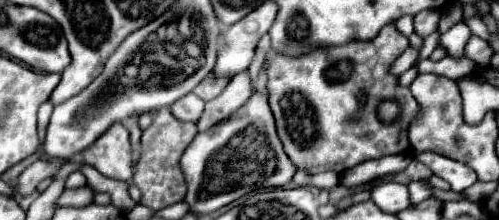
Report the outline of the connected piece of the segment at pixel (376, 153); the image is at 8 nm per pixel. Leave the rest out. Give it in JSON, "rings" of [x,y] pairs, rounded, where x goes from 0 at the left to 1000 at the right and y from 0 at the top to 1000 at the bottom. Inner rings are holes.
{"rings":[[[776,105],[747,186],[631,223],[611,259],[535,259],[539,477],[571,695],[599,777],[623,795],[667,777],[683,795],[723,732],[824,686],[816,586],[844,514],[844,477],[836,477],[824,405],[800,386],[800,350],[780,323],[816,214],[820,177],[792,105]],[[719,423],[727,459],[719,459]],[[780,441],[808,477],[808,532],[792,568],[768,568],[756,541],[756,477]],[[719,505],[723,532],[715,532]]]}

